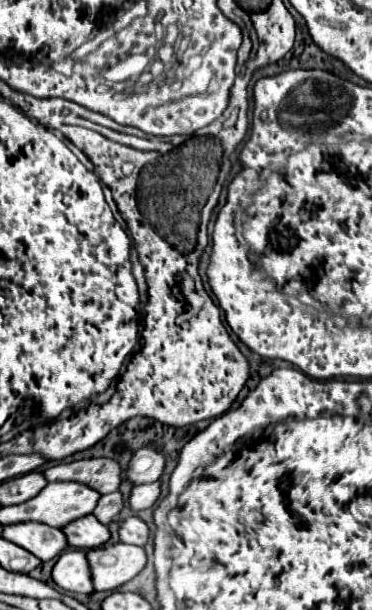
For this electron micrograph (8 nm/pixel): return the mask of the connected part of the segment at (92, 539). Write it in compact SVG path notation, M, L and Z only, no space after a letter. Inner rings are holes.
M93 514L83 516L81 520L73 520L63 528L63 532L67 536L69 546L83 548L83 550L97 548L109 540L109 528L101 524Z

